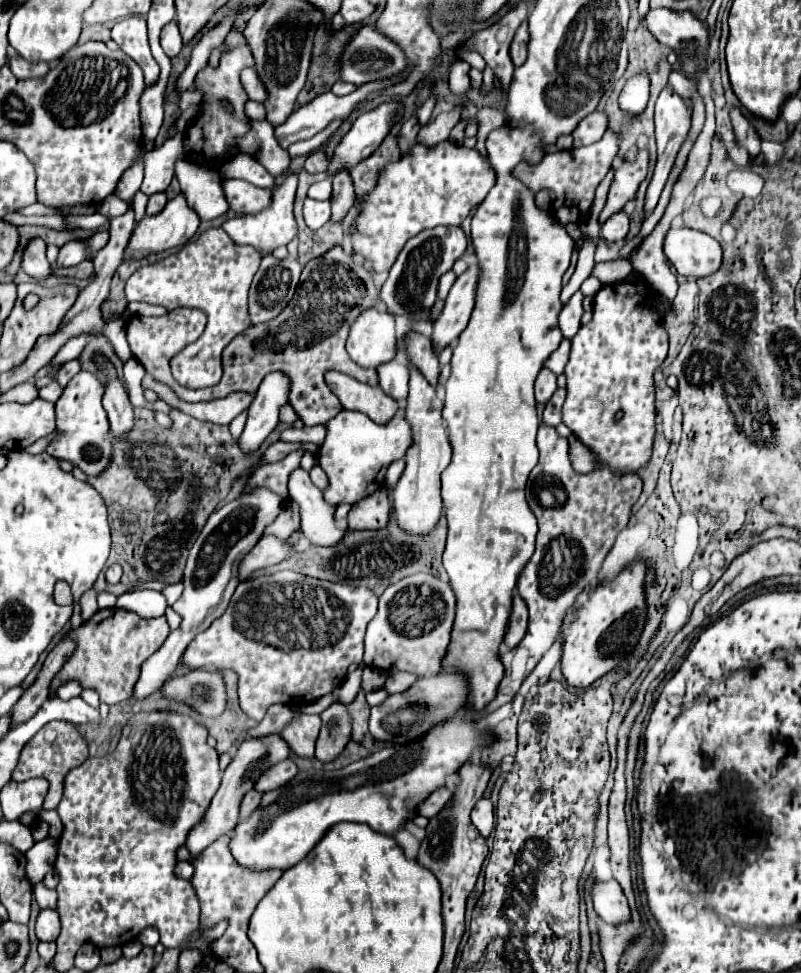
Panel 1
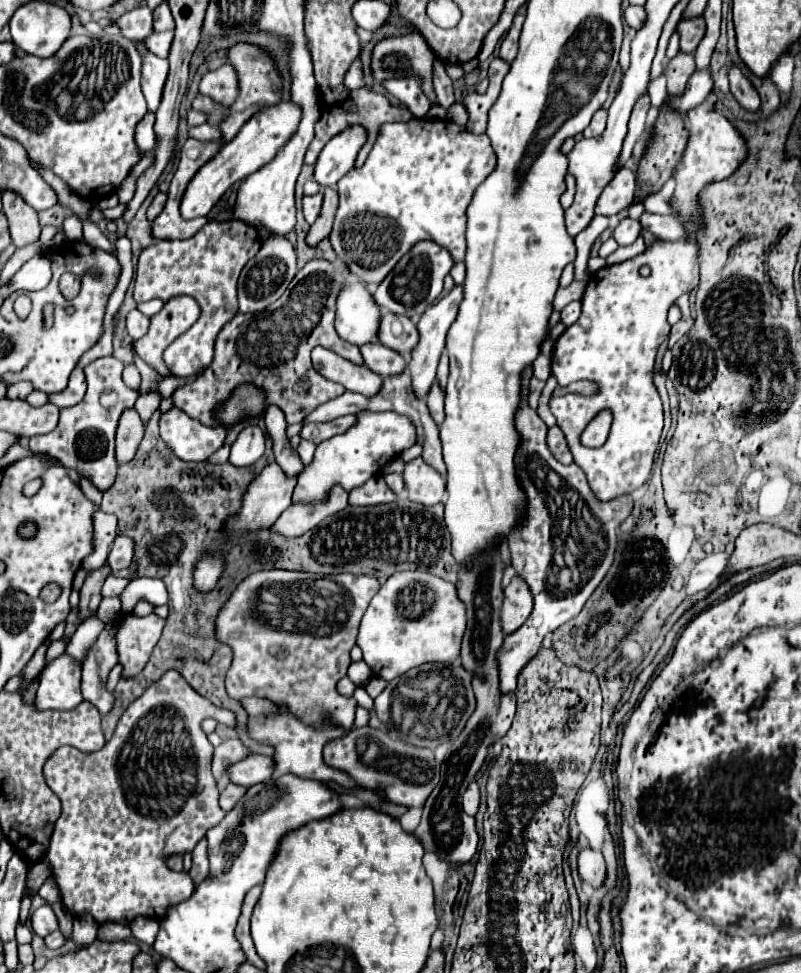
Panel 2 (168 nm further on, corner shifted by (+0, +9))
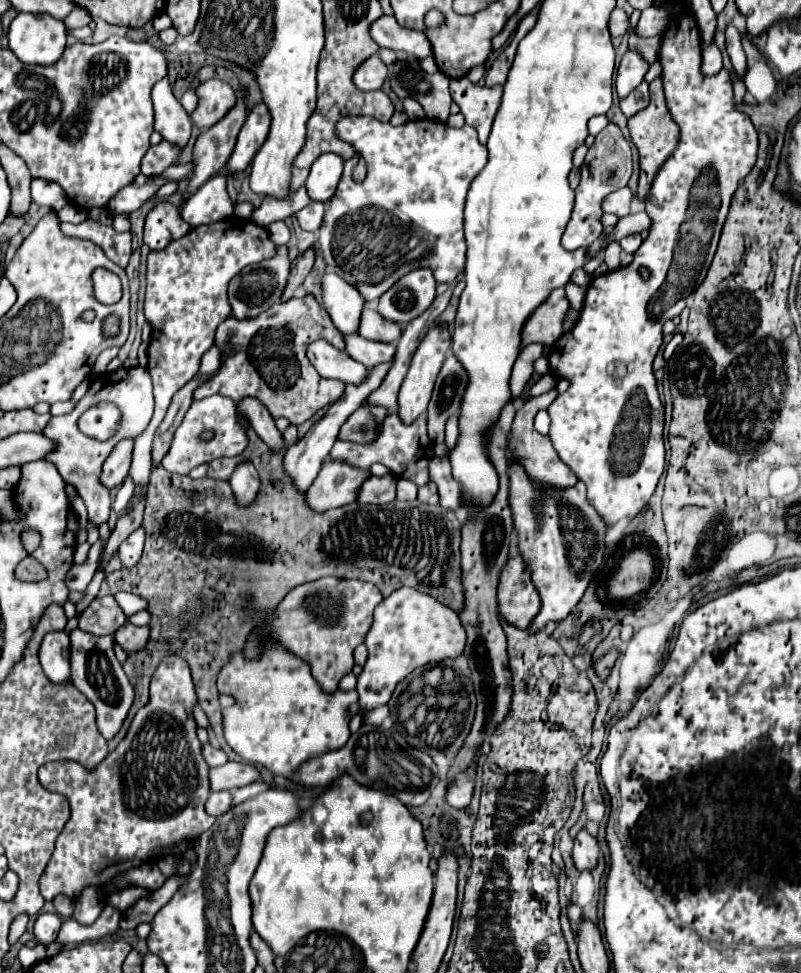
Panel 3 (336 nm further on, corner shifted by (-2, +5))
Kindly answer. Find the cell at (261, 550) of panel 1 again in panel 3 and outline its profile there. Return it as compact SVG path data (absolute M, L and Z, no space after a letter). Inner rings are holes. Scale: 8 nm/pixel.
M327 461L307 489L305 505L315 513L345 507L357 499L357 485L365 479L369 479L369 473L361 473L337 461Z

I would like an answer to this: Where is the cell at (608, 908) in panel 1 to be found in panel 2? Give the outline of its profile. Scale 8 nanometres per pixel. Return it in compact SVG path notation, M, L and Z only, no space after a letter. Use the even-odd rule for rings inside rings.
M581 849L577 855L577 865L579 865L579 875L587 879L595 889L603 885L605 879L605 861L603 855L595 849Z

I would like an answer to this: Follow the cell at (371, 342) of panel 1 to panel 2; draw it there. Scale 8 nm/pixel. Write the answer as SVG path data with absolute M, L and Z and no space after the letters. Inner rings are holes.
M349 281L341 287L335 309L335 331L341 339L363 345L377 341L381 313L373 295L359 281Z

